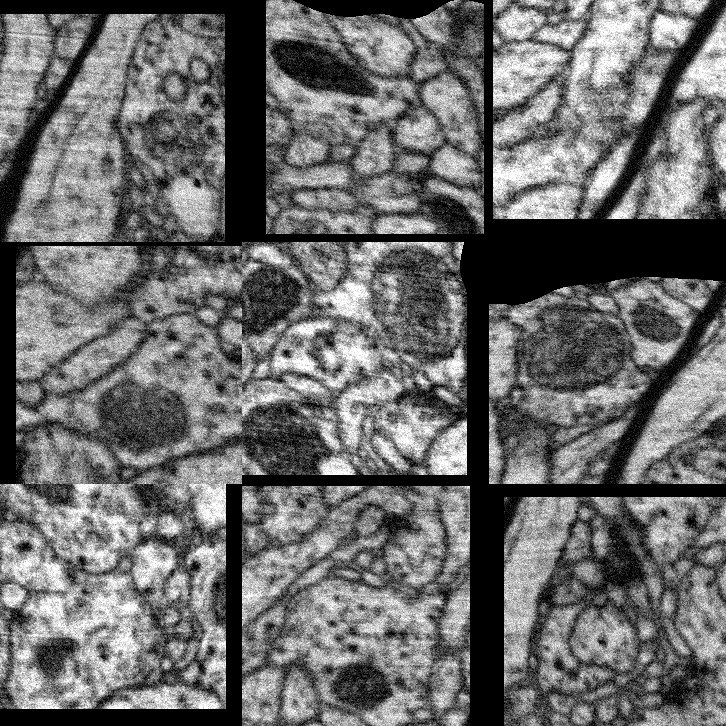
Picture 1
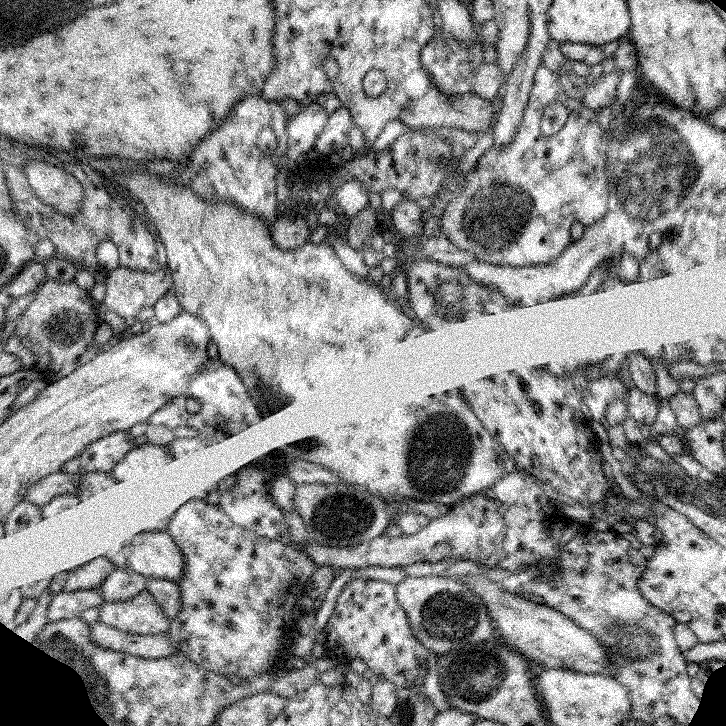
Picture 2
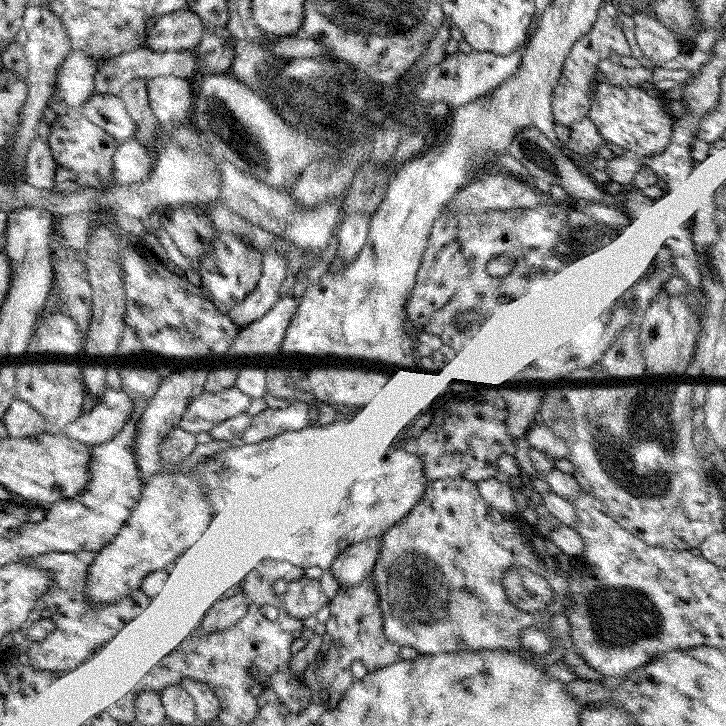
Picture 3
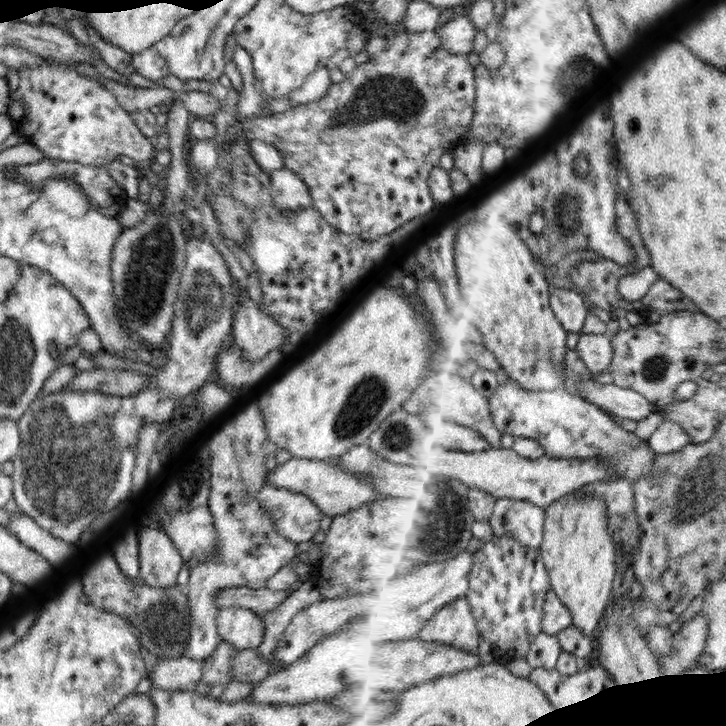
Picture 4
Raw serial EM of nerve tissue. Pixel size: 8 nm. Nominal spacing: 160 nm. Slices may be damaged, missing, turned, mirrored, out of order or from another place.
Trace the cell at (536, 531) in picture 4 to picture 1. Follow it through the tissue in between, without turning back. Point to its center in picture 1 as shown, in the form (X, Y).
(567, 33)

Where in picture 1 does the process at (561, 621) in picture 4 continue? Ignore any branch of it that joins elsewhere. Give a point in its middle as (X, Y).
(518, 23)

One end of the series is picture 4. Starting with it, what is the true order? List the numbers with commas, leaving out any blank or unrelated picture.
4, 3, 1, 2

